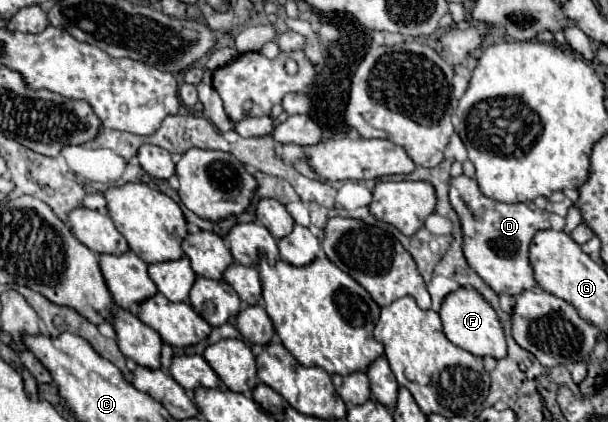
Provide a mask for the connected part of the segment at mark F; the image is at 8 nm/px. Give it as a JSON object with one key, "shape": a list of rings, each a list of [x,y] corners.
{"shape":[[[460,287],[458,291],[450,293],[442,301],[440,317],[444,323],[444,333],[454,345],[470,351],[476,357],[492,357],[492,359],[506,357],[506,339],[500,319],[496,311],[490,307],[490,303],[478,291],[470,287]]]}

